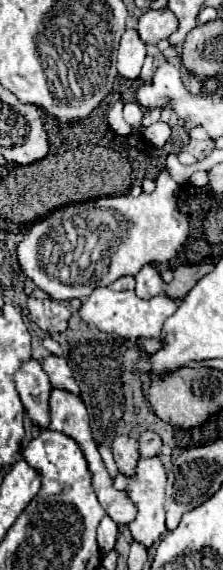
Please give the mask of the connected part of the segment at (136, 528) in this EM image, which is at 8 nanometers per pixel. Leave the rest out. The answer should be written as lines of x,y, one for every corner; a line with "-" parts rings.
157,456
155,458
141,458
139,464
137,464
137,474
133,478
129,478
127,492
139,508
139,514
129,524
129,530
131,530
133,540
139,542
141,546
145,546
147,550
167,532
167,528
165,528
165,508
163,508
163,504
165,504
165,482
167,482
167,476
165,476
163,464

